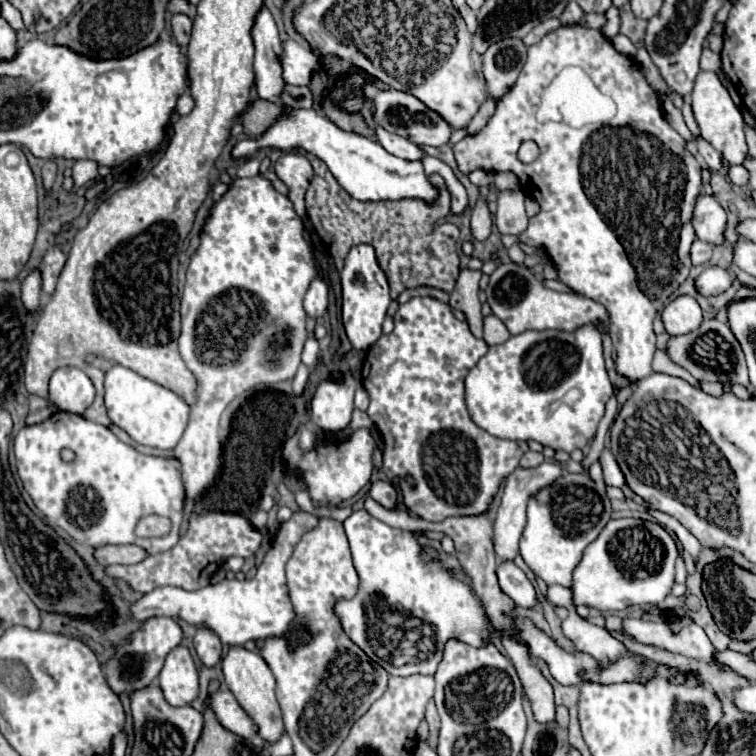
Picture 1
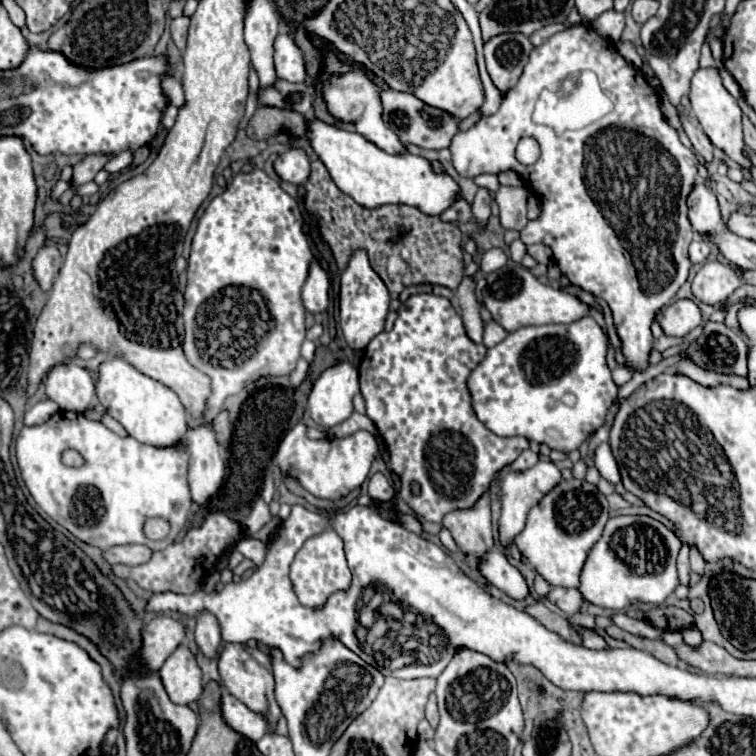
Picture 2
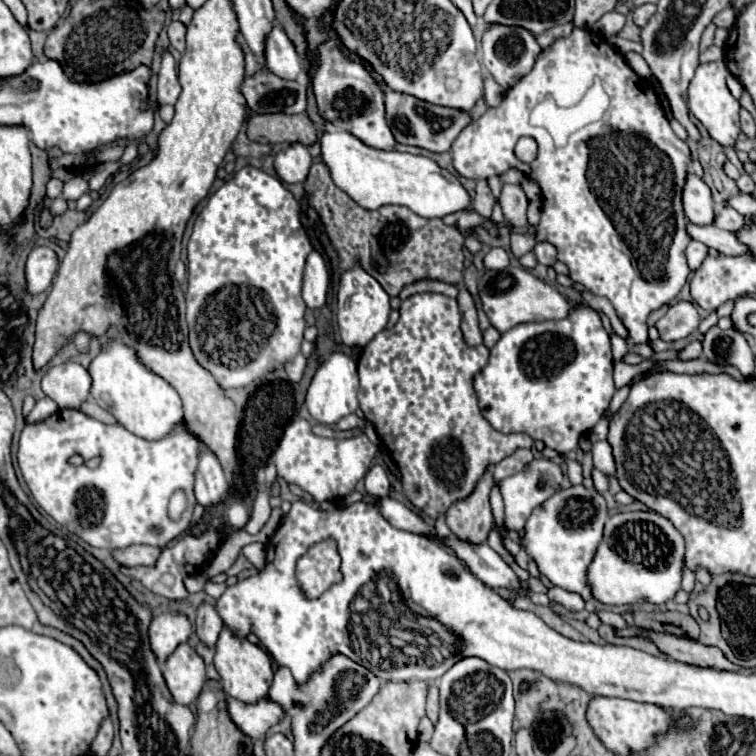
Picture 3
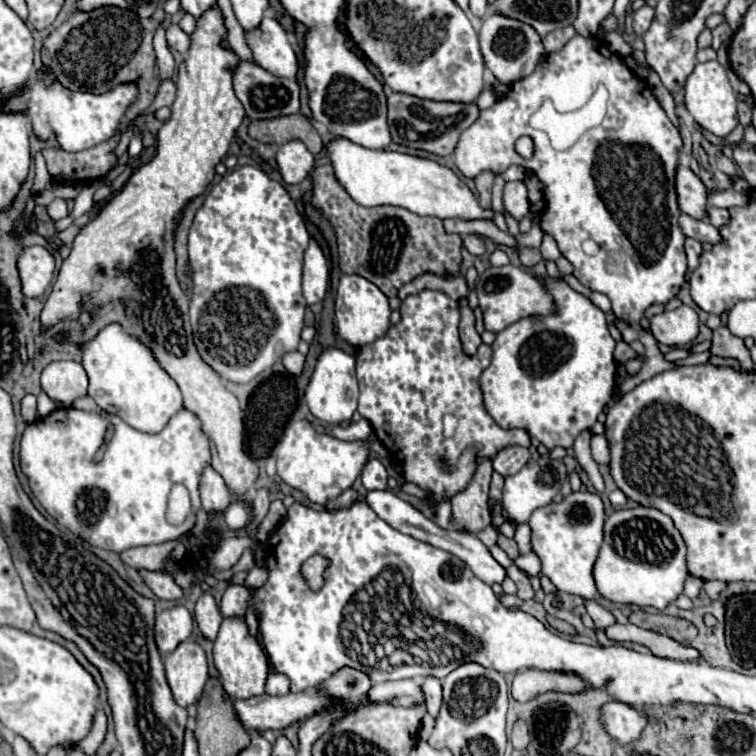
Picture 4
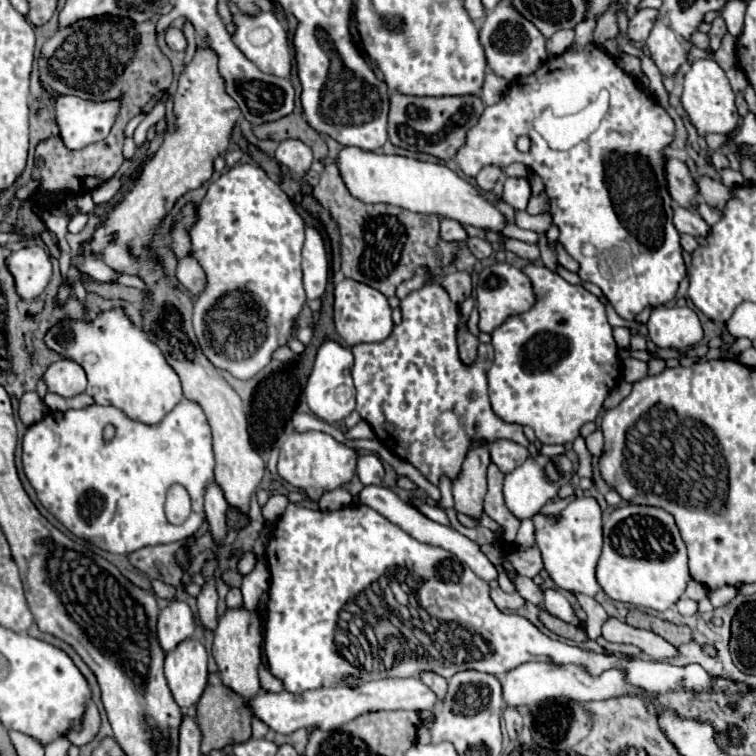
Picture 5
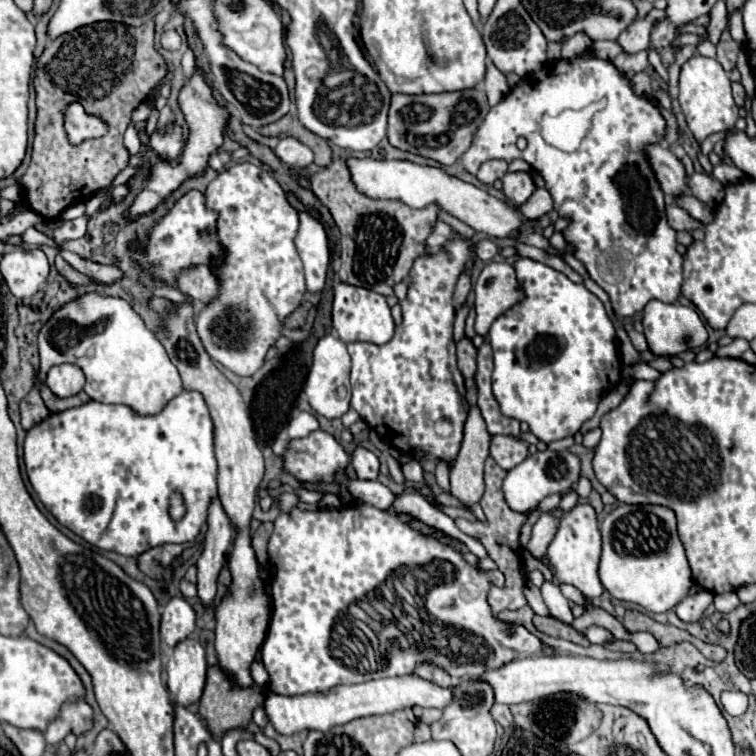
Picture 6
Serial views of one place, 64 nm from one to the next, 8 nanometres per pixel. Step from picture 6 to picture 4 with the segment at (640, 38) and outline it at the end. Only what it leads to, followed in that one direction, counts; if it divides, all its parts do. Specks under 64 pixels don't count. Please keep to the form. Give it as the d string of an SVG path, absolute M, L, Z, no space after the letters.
M642 6L640 10L636 10L636 12L632 14L632 18L634 18L634 22L632 22L632 30L634 30L634 34L636 34L636 36L644 36L646 30L650 28L652 20L654 20L654 8L650 8L650 6Z

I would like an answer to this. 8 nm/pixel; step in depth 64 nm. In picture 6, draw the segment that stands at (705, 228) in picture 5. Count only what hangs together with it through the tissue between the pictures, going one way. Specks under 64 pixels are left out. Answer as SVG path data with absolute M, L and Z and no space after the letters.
M668 204L666 206L666 216L668 216L668 224L674 228L674 230L694 230L694 228L700 228L700 222L696 222L684 208L680 206L674 206L674 204Z

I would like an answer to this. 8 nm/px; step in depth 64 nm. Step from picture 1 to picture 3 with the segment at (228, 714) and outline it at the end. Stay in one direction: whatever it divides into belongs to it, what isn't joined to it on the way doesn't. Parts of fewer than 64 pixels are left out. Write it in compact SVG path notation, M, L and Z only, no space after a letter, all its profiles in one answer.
M268 696L260 698L254 704L228 698L228 710L230 710L230 718L234 720L234 724L252 740L264 738L266 730L282 722L282 716L286 714L286 710Z

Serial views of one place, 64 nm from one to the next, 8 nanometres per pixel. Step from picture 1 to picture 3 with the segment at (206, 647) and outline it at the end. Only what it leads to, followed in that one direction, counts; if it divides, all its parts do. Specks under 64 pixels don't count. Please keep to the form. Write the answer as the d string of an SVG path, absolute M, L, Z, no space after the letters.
M202 602L202 604L198 606L198 610L196 610L196 632L198 632L198 638L200 638L206 646L214 648L222 626L224 626L224 622L222 622L220 614L216 612L214 604Z

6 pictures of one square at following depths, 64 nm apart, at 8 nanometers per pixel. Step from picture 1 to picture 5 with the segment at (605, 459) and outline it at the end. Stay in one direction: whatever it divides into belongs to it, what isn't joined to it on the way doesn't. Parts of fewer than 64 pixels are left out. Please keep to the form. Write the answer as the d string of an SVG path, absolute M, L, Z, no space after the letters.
M596 430L586 438L586 448L590 454L594 454L598 458L598 454L602 454L602 432Z

